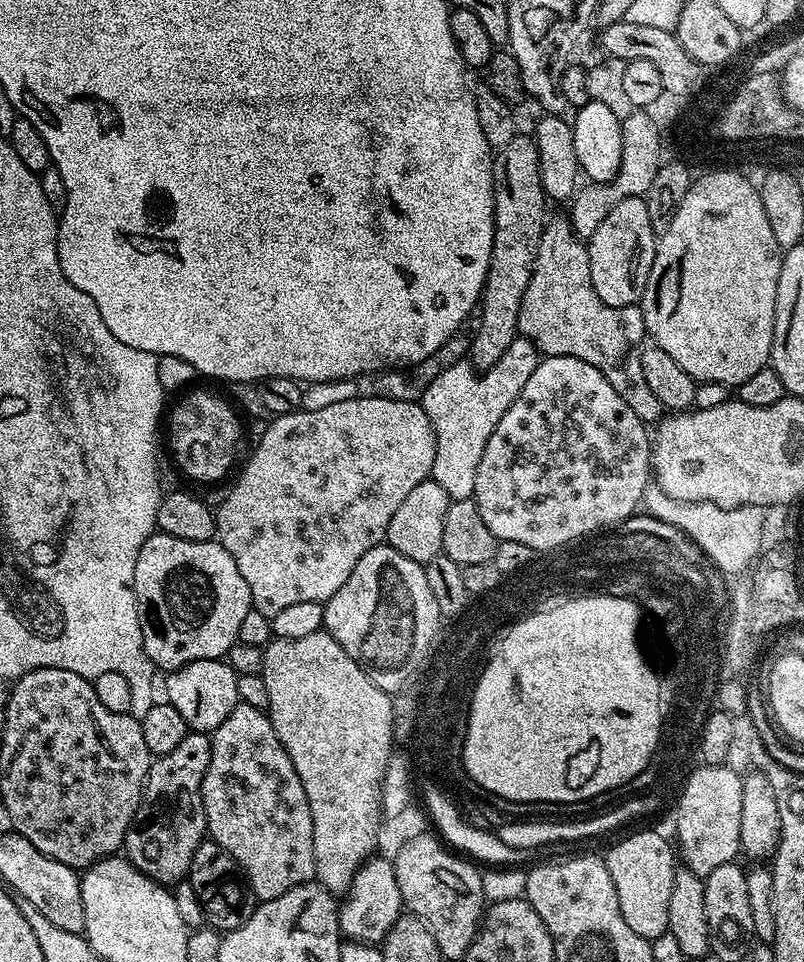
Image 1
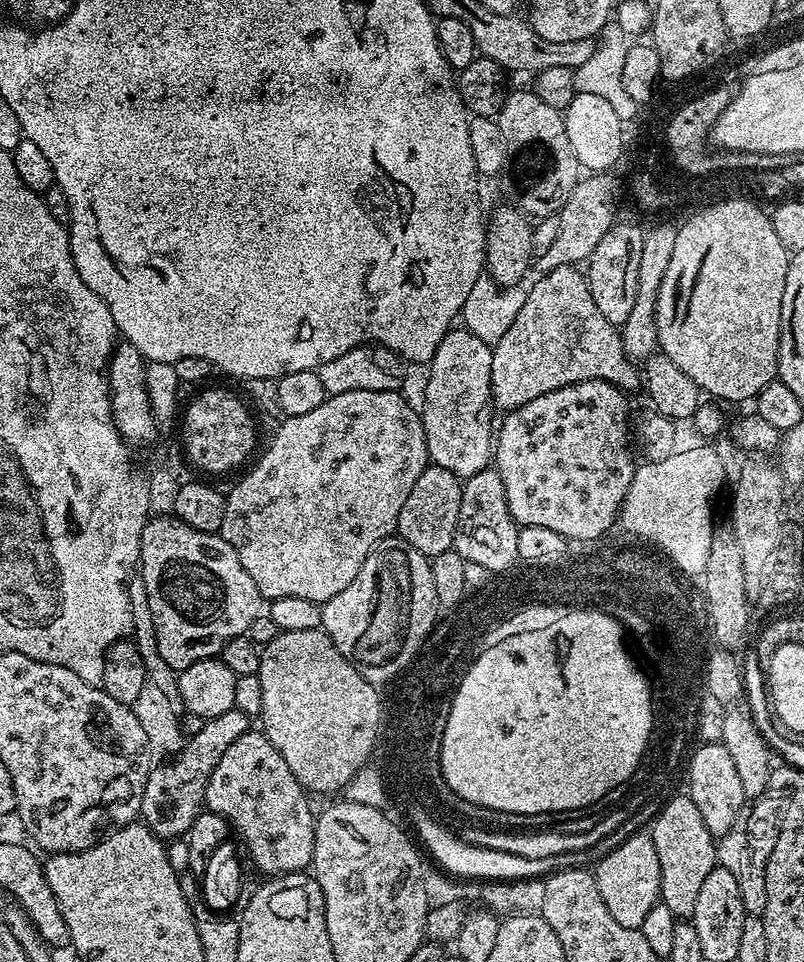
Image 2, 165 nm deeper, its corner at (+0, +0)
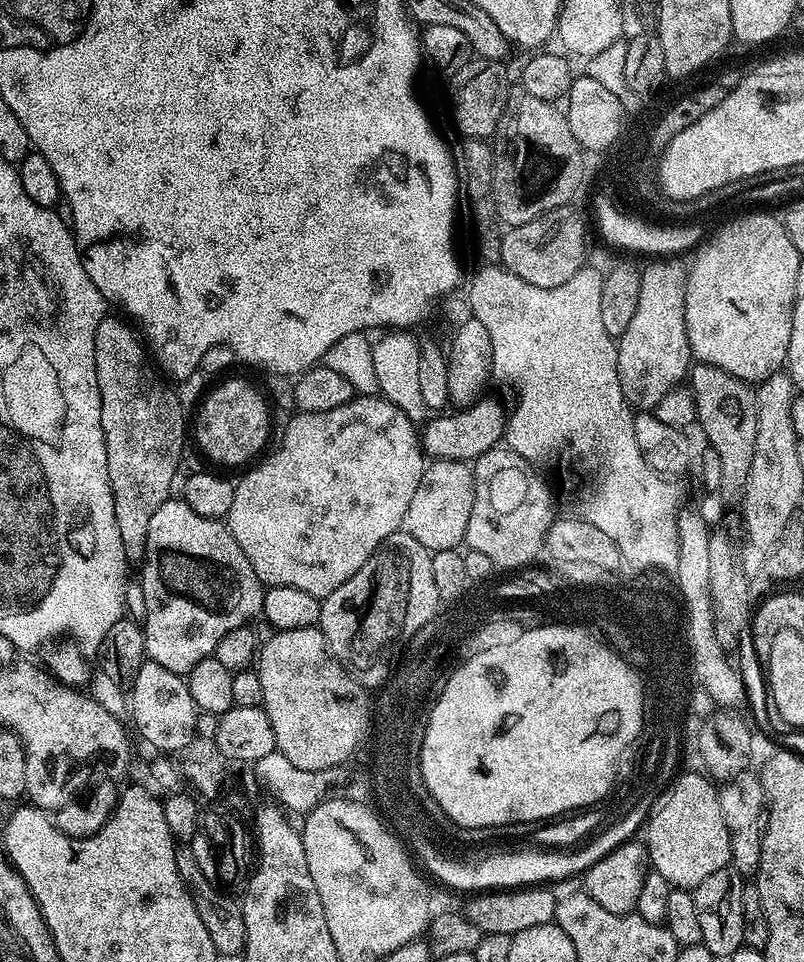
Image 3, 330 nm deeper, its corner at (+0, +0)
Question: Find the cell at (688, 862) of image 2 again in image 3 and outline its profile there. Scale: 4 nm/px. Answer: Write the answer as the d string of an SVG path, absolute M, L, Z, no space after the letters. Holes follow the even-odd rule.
M684 770L679 773L671 781L663 792L656 798L652 804L652 808L646 815L646 821L648 821L648 840L646 839L646 851L648 853L648 859L650 861L651 867L658 874L662 874L662 878L666 878L666 882L672 885L673 889L687 889L691 890L697 888L702 882L706 882L706 878L710 878L710 874L714 874L718 870L729 867L732 863L732 847L730 846L730 834L726 830L726 822L722 819L722 806L720 805L720 794L717 785L712 785L710 781L707 780L709 777L707 775L699 776L696 772L686 772L690 770Z

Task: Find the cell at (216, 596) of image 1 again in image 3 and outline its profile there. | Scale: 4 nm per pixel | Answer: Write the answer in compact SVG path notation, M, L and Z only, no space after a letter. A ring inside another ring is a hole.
M175 498L166 499L158 506L158 510L154 512L154 516L150 520L149 532L146 534L146 546L142 567L144 569L140 572L138 583L145 592L146 598L146 616L142 621L142 627L144 629L144 650L147 659L153 660L160 666L164 666L166 670L179 674L187 674L191 668L198 666L198 662L202 662L206 657L213 655L218 642L222 640L224 635L235 628L255 621L264 611L265 585L260 583L258 574L254 574L254 566L250 566L250 558L246 558L246 554L242 554L242 546L238 546L238 542L234 542L234 534L230 534L227 523L223 519L215 520L214 518L208 518L202 514L198 514L198 510L192 510L182 498L176 498L176 500Z

